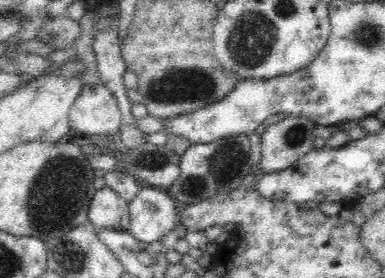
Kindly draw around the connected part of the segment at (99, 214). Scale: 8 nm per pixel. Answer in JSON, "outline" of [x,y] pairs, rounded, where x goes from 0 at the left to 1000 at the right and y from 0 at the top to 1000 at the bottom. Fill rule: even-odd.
{"outline":[[[283,673],[252,680],[229,748],[229,791],[249,824],[294,824],[309,813],[330,755],[330,723]]]}

